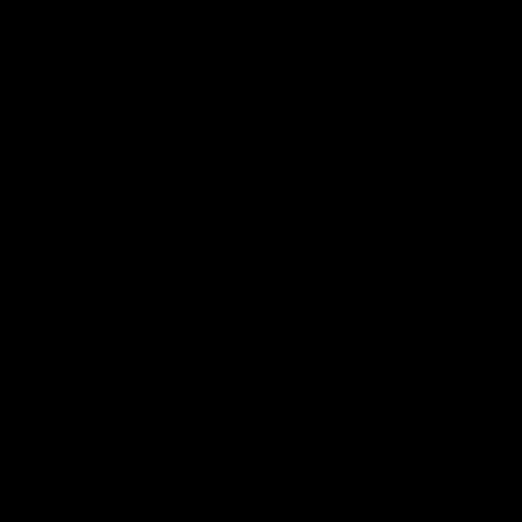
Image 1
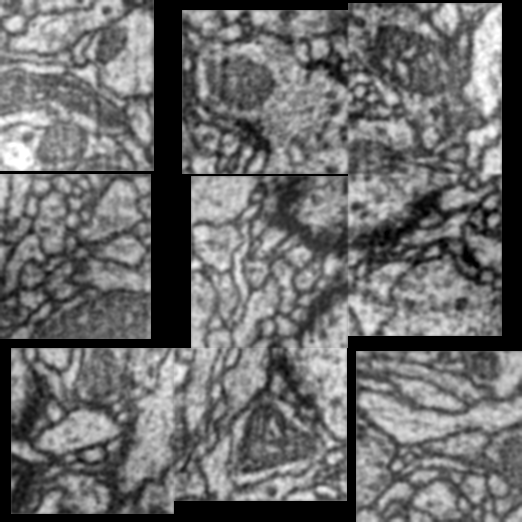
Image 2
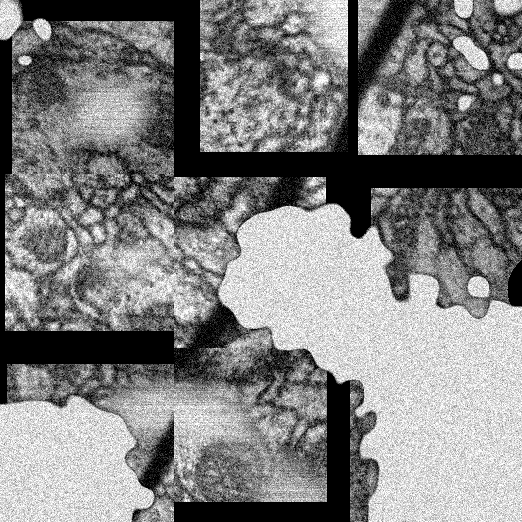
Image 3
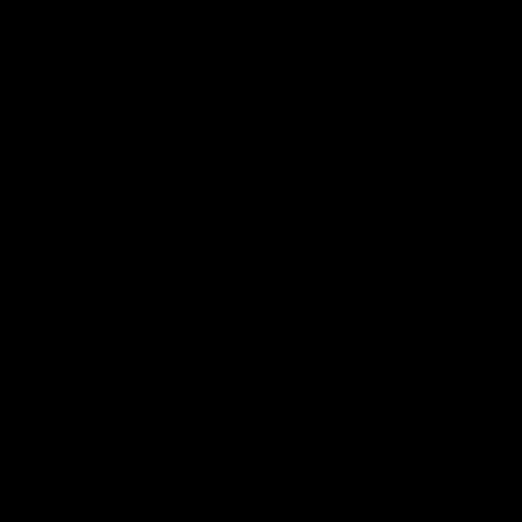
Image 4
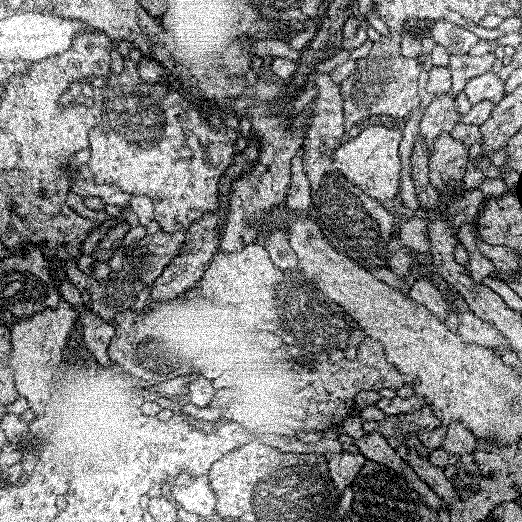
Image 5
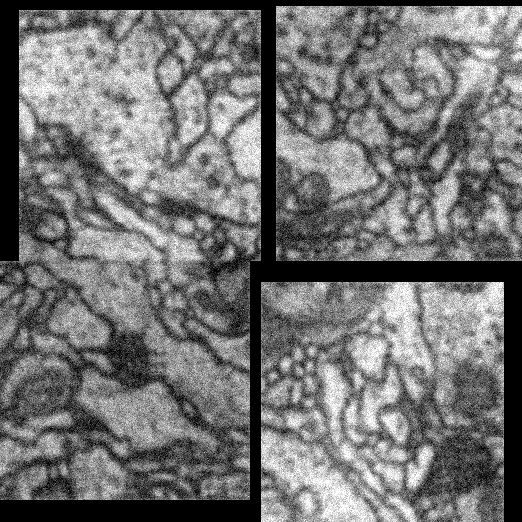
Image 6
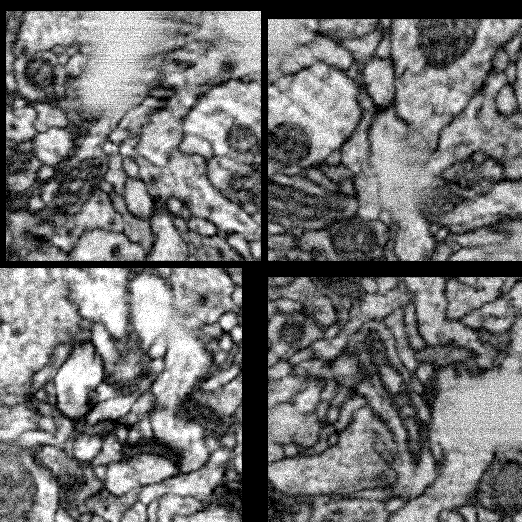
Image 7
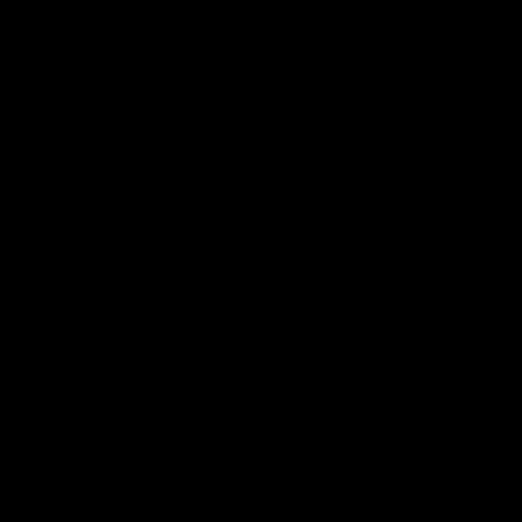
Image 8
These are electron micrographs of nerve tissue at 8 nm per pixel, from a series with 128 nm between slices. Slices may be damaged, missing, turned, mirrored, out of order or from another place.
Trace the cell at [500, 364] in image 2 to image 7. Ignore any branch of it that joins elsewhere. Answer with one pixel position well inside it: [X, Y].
[462, 299]

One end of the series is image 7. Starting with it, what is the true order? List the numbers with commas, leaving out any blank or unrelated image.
7, 6, 2, 3, 5

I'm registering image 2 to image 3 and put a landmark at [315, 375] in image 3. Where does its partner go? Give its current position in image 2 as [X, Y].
[28, 219]

